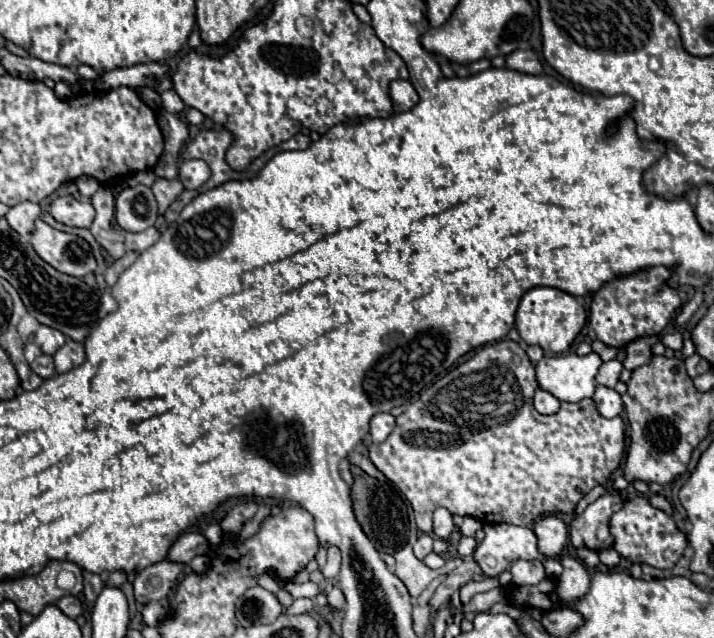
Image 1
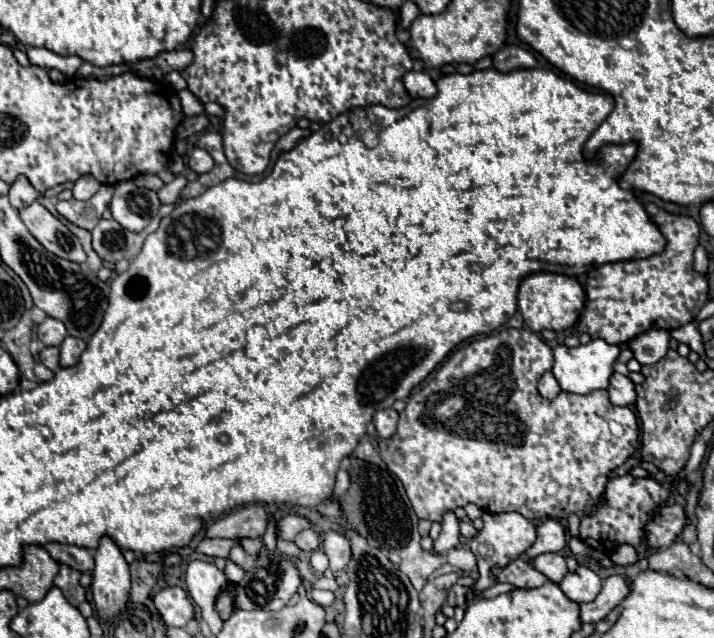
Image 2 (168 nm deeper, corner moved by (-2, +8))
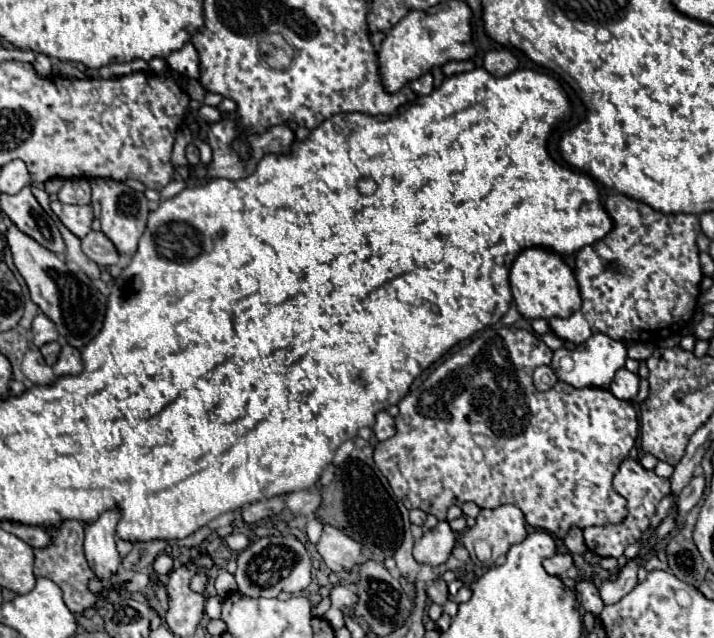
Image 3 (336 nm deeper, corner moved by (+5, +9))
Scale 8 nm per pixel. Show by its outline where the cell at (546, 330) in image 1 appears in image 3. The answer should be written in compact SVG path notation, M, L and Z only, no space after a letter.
M527 247L519 253L511 267L511 291L519 313L527 319L569 317L581 307L579 287L571 267L563 261L559 253L545 247Z

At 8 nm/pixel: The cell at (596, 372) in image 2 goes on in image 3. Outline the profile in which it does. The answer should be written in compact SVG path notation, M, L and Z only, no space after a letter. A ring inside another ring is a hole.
M595 333L591 339L577 345L575 351L567 351L565 347L557 349L553 353L551 367L553 367L555 375L559 377L559 381L565 381L573 387L603 387L603 389L607 389L611 385L613 375L621 367L625 367L625 361L627 361L627 345L623 341L611 339L609 335L603 335L603 333ZM565 357L569 357L573 361L573 369L569 369L569 371L561 369L561 359L565 359Z

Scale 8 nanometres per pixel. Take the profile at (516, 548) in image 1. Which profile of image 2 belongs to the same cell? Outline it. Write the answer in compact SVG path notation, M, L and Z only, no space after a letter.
M518 512L482 516L484 528L470 540L472 552L480 558L478 546L490 544L492 556L484 558L488 568L504 568L508 562L524 554L536 542L536 526Z

